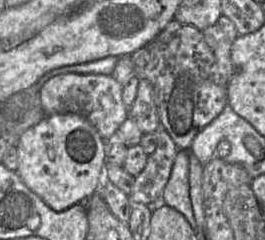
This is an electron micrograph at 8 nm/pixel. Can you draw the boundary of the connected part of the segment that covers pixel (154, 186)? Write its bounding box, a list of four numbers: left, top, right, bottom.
[128,127,179,210]

